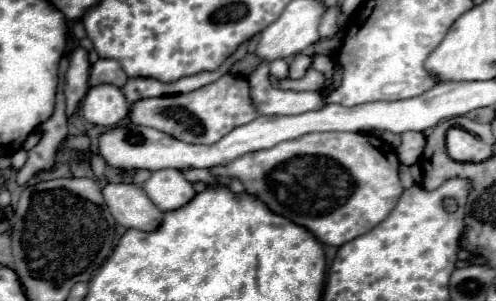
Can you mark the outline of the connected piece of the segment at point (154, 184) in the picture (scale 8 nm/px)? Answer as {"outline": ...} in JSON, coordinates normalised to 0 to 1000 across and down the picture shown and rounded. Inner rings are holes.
{"outline":[[[317,565],[304,578],[304,591],[288,611],[292,645],[321,684],[321,698],[341,704],[373,684],[389,651],[393,631],[385,605],[373,598],[373,585],[361,565]]]}

